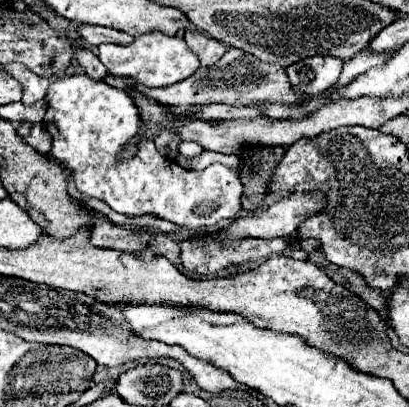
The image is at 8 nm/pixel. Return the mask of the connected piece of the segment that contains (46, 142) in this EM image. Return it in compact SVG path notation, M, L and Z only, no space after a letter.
M37 123L37 125L31 127L31 133L27 135L25 141L27 141L35 151L39 151L39 153L43 153L43 155L47 155L47 151L51 149L51 135L47 133L47 129L45 129L41 123Z

